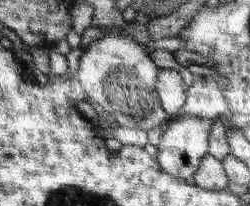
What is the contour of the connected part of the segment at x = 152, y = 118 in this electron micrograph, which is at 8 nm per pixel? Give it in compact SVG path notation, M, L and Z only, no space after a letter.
M107 36L86 48L76 77L80 80L90 102L95 102L109 112L117 125L126 128L151 130L159 127L171 117L162 108L156 91L159 67L153 63L149 51L137 42Z

